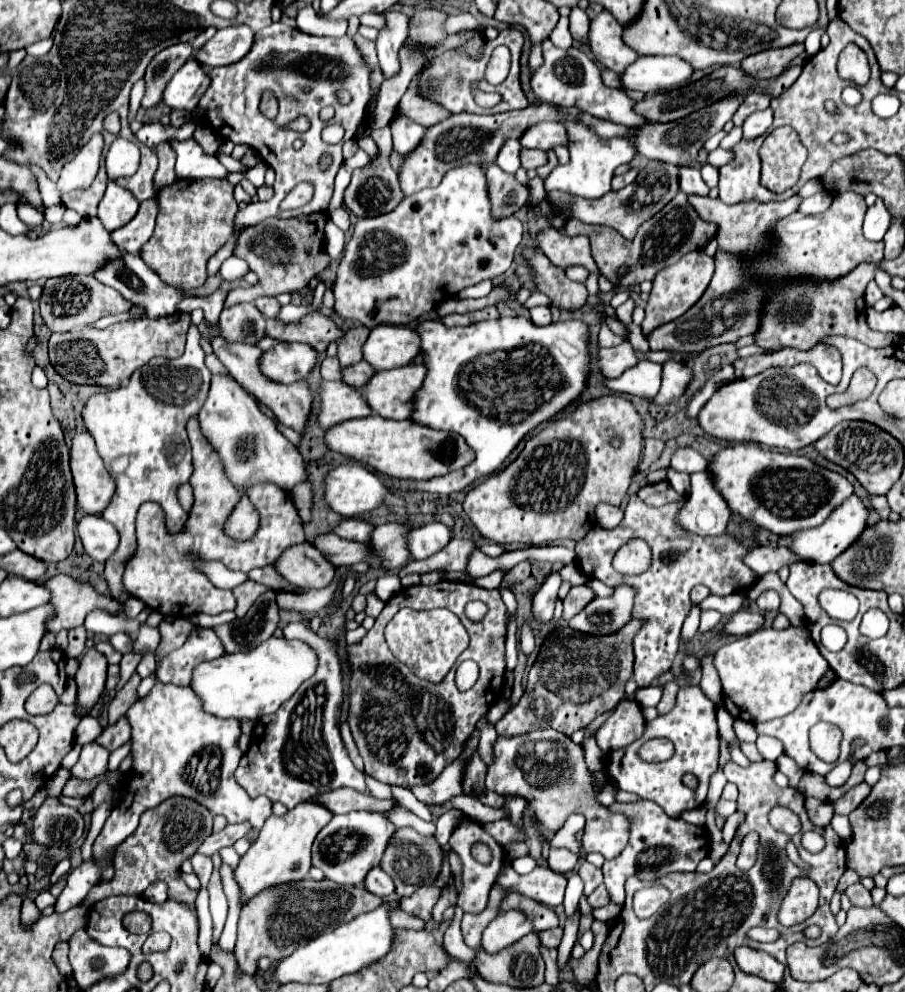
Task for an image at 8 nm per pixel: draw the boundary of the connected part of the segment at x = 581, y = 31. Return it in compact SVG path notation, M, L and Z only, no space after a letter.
M573 7L569 15L569 30L572 37L577 37L583 44L588 45L588 31L590 19L585 10Z

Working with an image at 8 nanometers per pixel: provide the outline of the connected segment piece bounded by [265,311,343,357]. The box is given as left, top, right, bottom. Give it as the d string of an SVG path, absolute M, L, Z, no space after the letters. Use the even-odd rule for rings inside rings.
M313 311L301 317L297 323L283 323L279 319L267 319L265 333L277 341L301 341L311 345L321 357L325 357L327 345L337 341L343 331L325 315Z

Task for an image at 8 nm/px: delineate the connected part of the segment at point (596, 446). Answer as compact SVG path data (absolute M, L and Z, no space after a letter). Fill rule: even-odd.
M605 395L601 399L581 403L569 415L553 421L549 427L529 437L517 459L511 461L503 471L473 487L463 501L463 511L485 539L499 545L543 545L545 541L555 539L577 541L595 525L595 505L599 501L611 505L619 505L623 501L641 455L641 443L643 423L629 399L619 395ZM615 435L621 435L623 439L619 449L613 449L611 445L611 437Z

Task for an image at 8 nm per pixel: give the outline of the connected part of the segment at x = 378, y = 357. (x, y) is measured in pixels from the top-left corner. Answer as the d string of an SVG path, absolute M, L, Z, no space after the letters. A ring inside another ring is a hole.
M381 325L371 329L363 345L363 359L375 371L387 371L411 363L419 355L419 339L411 327Z

